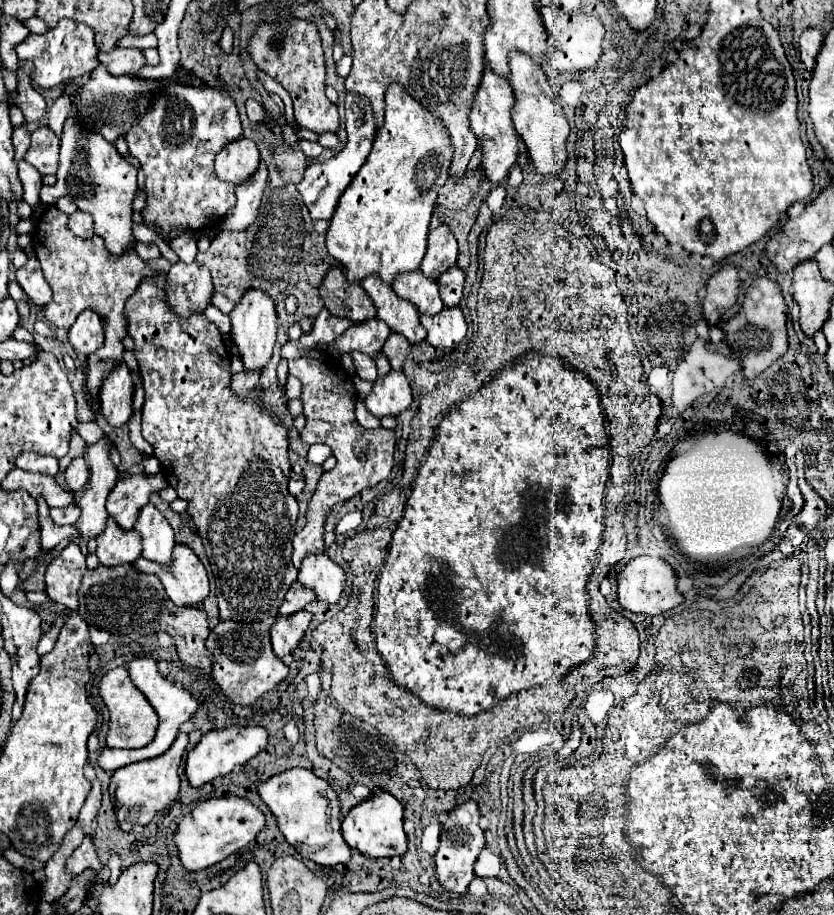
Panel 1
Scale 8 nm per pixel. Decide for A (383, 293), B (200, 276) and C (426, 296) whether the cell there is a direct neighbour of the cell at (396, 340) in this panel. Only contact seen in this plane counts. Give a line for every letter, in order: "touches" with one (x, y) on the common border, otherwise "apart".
A: touches (403, 335)
B: apart
C: apart

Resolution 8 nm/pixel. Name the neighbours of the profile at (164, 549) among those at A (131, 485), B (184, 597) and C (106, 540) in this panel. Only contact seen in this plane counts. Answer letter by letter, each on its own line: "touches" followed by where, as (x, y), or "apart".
A: touches (137, 514)
B: touches (158, 561)
C: touches (140, 538)

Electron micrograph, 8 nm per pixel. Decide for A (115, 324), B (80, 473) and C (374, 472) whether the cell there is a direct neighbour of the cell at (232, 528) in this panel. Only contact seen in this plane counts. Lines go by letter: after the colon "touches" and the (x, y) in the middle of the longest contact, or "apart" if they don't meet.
A: touches (124, 307)
B: apart
C: touches (292, 551)

